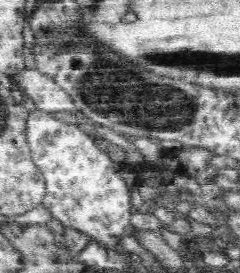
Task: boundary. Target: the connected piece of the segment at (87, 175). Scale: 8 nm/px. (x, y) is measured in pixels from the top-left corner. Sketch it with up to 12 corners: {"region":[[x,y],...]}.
{"region":[[32,110],[42,206],[102,249],[126,252],[130,186],[75,124]]}

